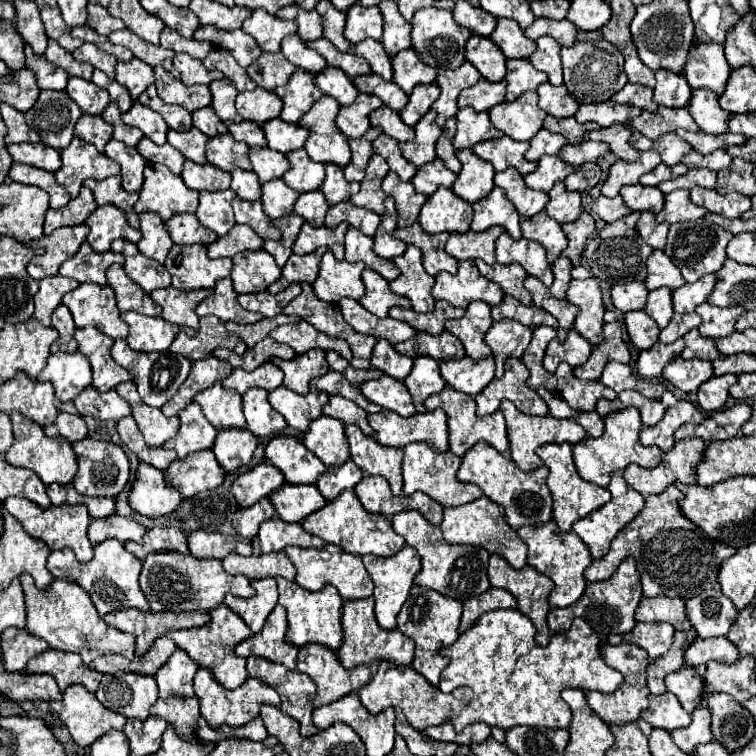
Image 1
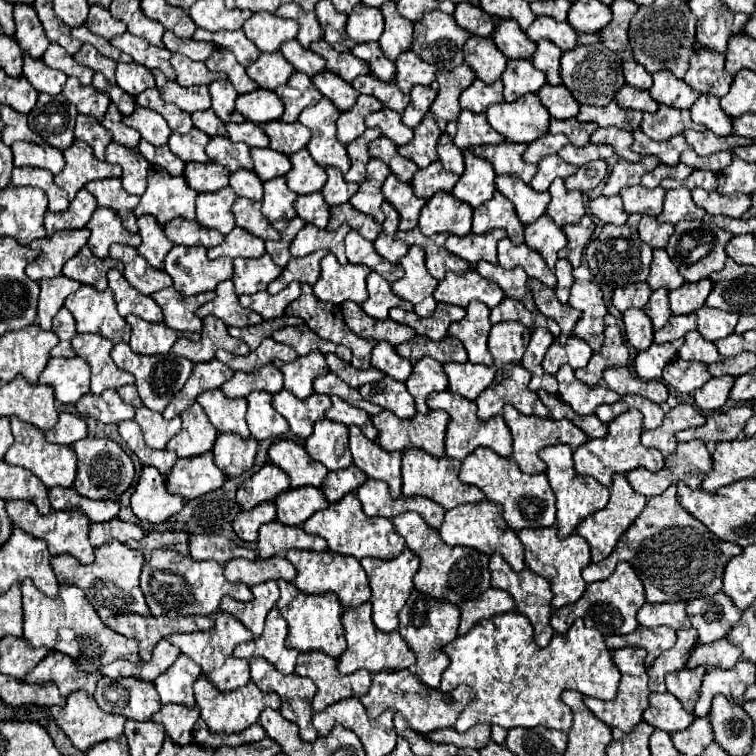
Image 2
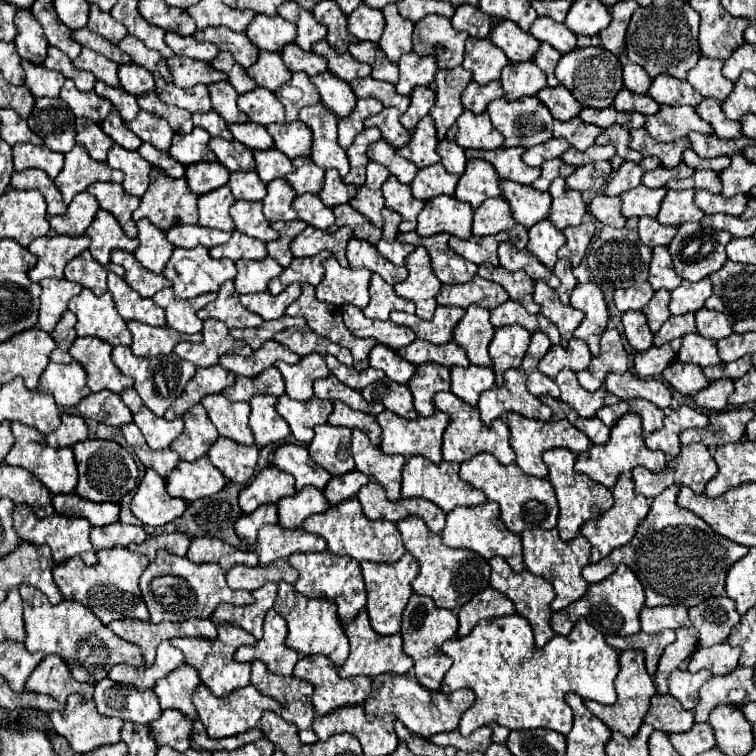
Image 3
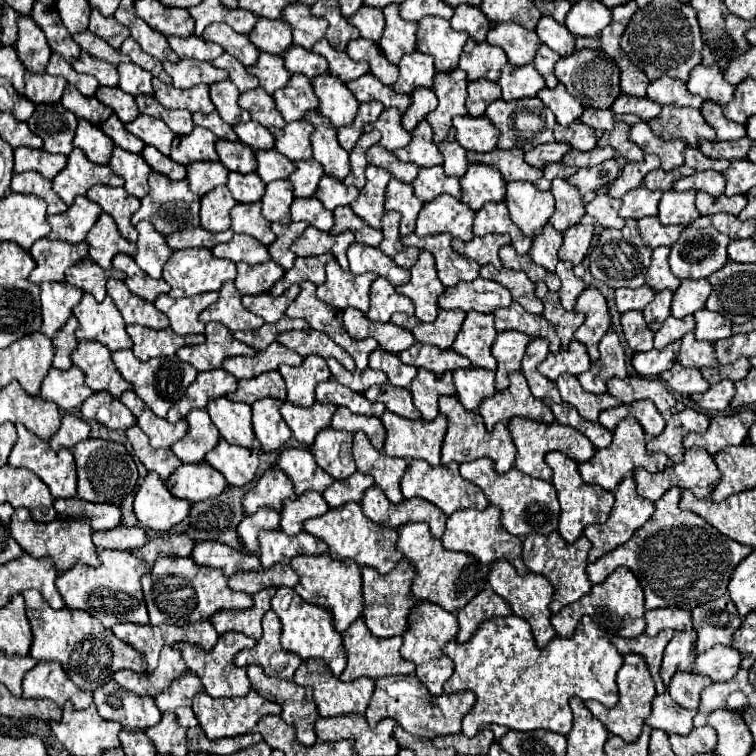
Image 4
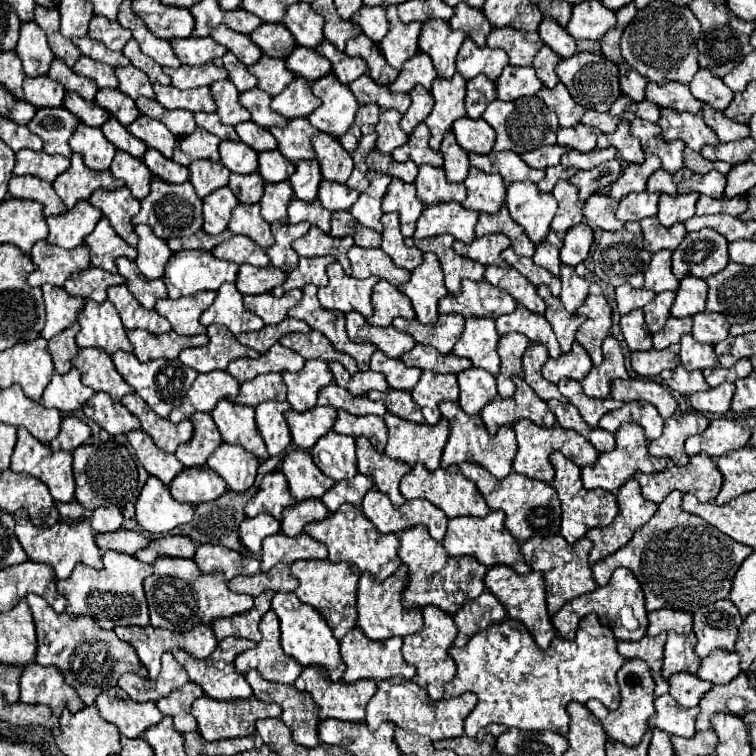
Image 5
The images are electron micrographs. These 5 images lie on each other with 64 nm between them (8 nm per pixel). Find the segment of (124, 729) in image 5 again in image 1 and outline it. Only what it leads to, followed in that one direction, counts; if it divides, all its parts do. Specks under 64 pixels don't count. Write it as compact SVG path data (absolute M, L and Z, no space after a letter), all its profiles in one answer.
M136 672L104 674L96 698L110 710L124 714L126 718L146 720L150 708L158 700L156 680L152 676Z

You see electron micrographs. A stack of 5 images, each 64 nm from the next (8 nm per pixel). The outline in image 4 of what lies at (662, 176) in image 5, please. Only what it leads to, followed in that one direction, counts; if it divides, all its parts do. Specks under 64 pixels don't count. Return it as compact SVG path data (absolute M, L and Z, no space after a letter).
M682 164L680 168L674 168L672 172L666 172L666 170L658 168L658 170L652 170L644 176L644 186L648 190L662 190L664 192L664 190L670 190L672 184L678 178L684 178L684 176L690 176L690 174L694 174L694 170L688 168L686 164Z

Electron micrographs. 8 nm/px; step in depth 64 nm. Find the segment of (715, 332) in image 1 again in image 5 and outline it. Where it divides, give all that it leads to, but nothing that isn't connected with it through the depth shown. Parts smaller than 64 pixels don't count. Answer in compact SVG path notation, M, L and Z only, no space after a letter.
M698 312L692 316L694 318L694 328L692 328L692 336L696 342L704 342L704 344L716 344L722 342L724 338L728 338L728 330L730 324L722 314L714 314L714 312Z

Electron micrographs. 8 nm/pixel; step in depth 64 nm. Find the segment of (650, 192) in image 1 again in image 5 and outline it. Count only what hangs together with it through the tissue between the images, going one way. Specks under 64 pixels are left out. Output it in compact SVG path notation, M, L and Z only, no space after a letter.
M632 192L620 200L620 208L616 212L616 218L622 222L628 220L642 220L648 216L656 216L658 212L658 192Z

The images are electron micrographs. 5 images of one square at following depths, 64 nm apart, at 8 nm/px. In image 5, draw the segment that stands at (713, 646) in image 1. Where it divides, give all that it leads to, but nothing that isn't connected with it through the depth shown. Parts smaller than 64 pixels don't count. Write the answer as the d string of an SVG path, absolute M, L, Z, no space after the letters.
M722 648L702 658L700 668L696 672L696 676L712 684L728 684L738 674L740 674L740 656L736 656L736 652L724 652Z

